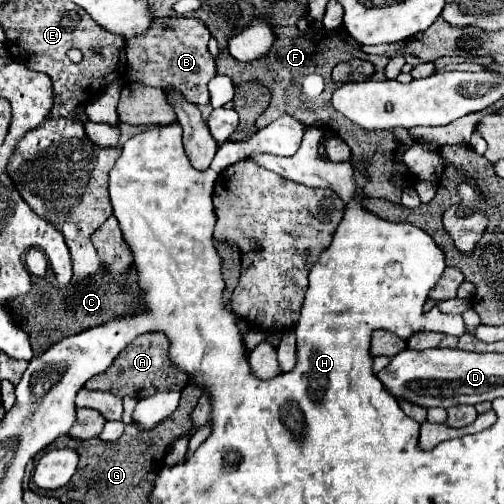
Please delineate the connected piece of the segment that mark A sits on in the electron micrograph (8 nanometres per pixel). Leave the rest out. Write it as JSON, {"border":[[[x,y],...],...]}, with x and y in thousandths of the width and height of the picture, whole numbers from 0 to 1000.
{"border":[[[284,661],[268,669],[244,696],[232,704],[232,712],[216,724],[212,736],[196,740],[192,748],[177,752],[169,760],[173,772],[200,772],[200,776],[224,776],[228,784],[256,784],[268,792],[288,792],[296,784],[308,784],[315,776],[363,776],[371,764],[375,744],[359,736],[339,712],[335,712],[335,673],[323,661]]]}

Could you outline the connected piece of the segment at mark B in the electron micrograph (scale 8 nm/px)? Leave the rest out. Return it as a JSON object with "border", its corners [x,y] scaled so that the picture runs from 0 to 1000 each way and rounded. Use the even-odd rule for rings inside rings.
{"border":[[[351,34],[351,54],[339,54],[335,38],[308,38],[304,54],[272,77],[252,85],[252,125],[260,137],[260,161],[280,161],[315,177],[343,173],[383,208],[411,208],[411,165],[431,149],[427,117],[411,101],[415,62],[387,34]]]}

